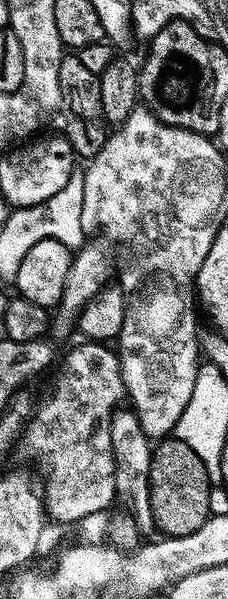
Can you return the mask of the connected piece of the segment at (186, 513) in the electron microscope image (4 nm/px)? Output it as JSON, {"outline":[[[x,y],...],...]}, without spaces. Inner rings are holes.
{"outline":[[[167,436],[153,447],[150,456],[150,507],[154,524],[163,535],[175,538],[196,532],[211,515],[211,483],[204,462],[192,448],[175,436]]]}

